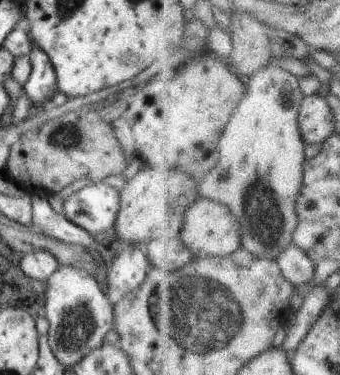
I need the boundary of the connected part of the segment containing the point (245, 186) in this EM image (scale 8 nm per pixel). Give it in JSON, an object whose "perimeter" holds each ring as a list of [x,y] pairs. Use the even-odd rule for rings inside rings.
{"perimeter":[[[271,65],[261,70],[258,74],[255,74],[249,81],[247,95],[243,98],[241,105],[234,113],[231,123],[228,125],[220,141],[222,158],[220,159],[219,165],[200,184],[203,198],[211,198],[219,200],[221,203],[226,203],[241,218],[244,235],[243,248],[247,248],[255,255],[276,259],[277,261],[282,257],[282,254],[285,254],[286,251],[294,245],[294,237],[298,233],[298,227],[302,223],[298,212],[298,201],[299,198],[302,197],[303,186],[306,179],[306,161],[308,159],[305,157],[305,149],[307,149],[308,141],[304,138],[302,132],[300,110],[302,109],[302,103],[305,98],[306,96],[303,95],[303,89],[301,89],[301,78],[285,68]]]}

